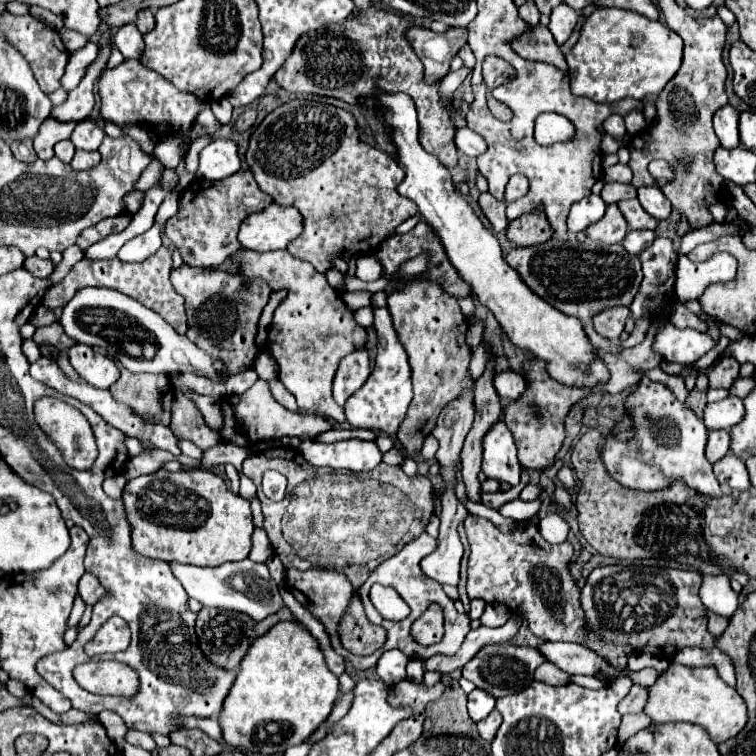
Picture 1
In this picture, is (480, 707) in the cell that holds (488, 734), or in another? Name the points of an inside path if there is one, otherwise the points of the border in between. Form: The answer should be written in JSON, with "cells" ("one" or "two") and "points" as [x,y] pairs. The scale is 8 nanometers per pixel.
{"cells":"two","points":[[477,724],[480,721],[482,721],[482,719],[486,719],[486,717],[488,717],[488,715],[490,715],[490,713],[495,708]]}

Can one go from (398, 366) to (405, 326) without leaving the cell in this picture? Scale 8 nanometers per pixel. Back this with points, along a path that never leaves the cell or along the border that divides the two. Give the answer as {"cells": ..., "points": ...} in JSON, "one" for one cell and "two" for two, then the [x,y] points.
{"cells":"two","points":[[387,306],[392,316],[393,328],[396,330],[398,339],[408,354],[408,361],[411,367],[411,382],[413,383],[413,399],[396,437]]}

